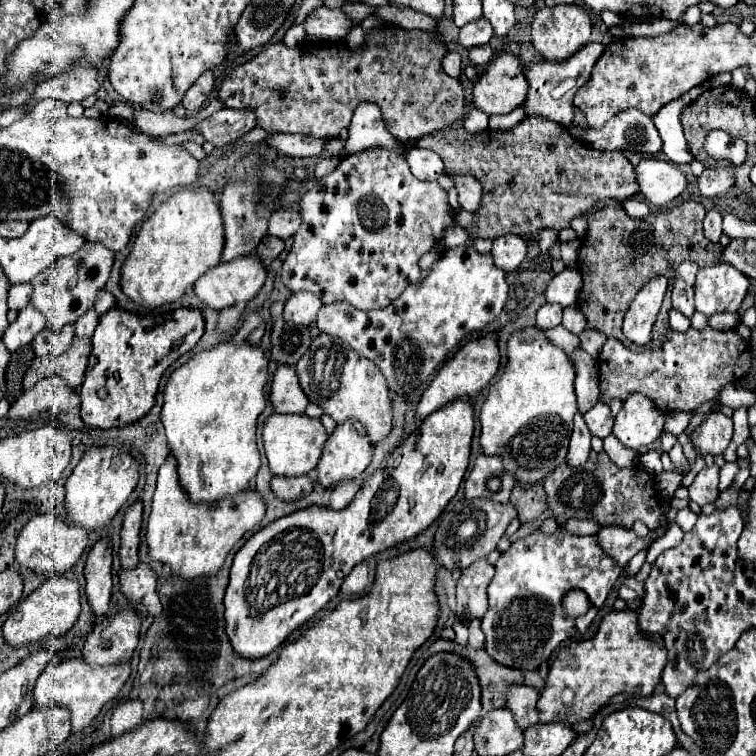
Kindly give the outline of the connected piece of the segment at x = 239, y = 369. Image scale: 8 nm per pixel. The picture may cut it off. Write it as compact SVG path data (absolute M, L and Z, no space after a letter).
M221 343L211 351L197 353L189 363L175 369L165 385L161 421L167 433L169 451L177 461L177 473L181 489L193 503L217 503L227 497L235 497L251 489L253 479L261 467L261 455L257 447L257 417L265 407L267 393L263 391L267 383L267 357L259 347L247 343Z

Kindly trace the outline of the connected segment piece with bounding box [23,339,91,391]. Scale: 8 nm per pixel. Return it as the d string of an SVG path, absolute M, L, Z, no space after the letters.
M75 339L69 353L61 357L37 357L23 379L23 389L31 389L39 379L47 375L59 375L69 383L69 389L79 389L87 371L87 359L91 355L91 341Z

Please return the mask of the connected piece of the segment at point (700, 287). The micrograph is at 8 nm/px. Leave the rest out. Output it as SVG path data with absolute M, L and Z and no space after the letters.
M717 263L703 267L695 281L695 309L707 317L725 311L739 311L749 279L731 265Z

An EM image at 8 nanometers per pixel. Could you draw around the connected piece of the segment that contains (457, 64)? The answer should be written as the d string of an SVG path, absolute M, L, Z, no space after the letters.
M455 53L447 55L445 61L443 61L443 69L445 69L447 75L451 75L451 77L455 77L455 79L461 77L461 69L463 69L463 65L461 65L461 57L455 55Z

